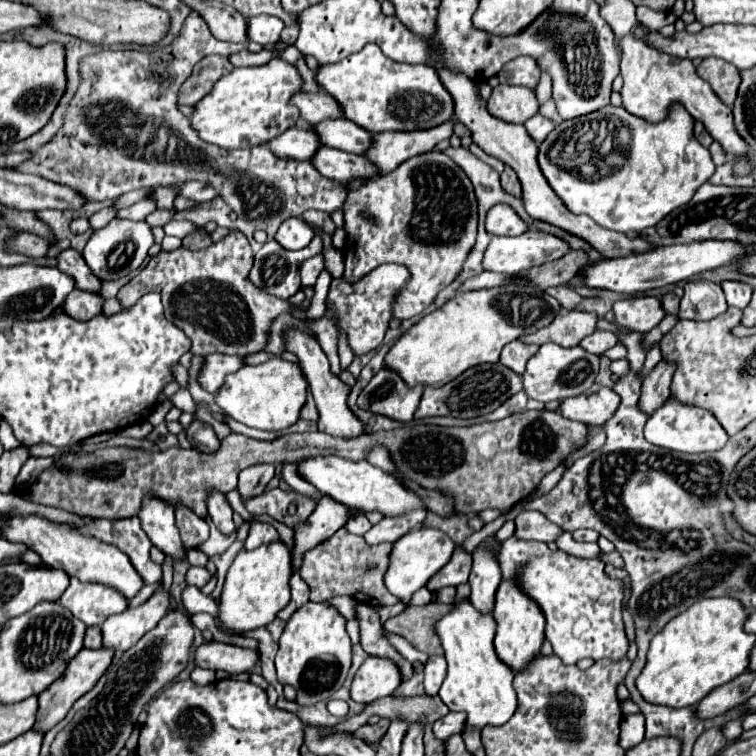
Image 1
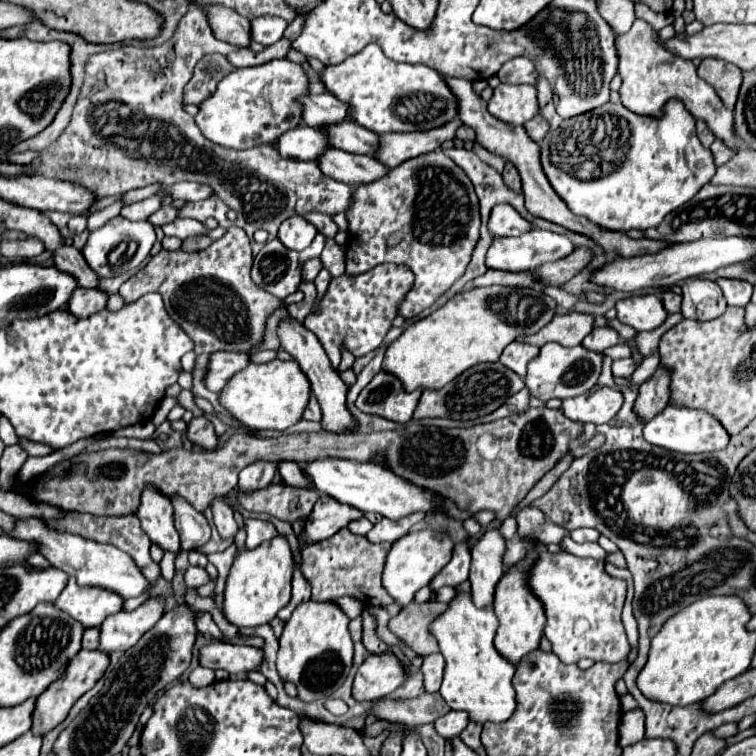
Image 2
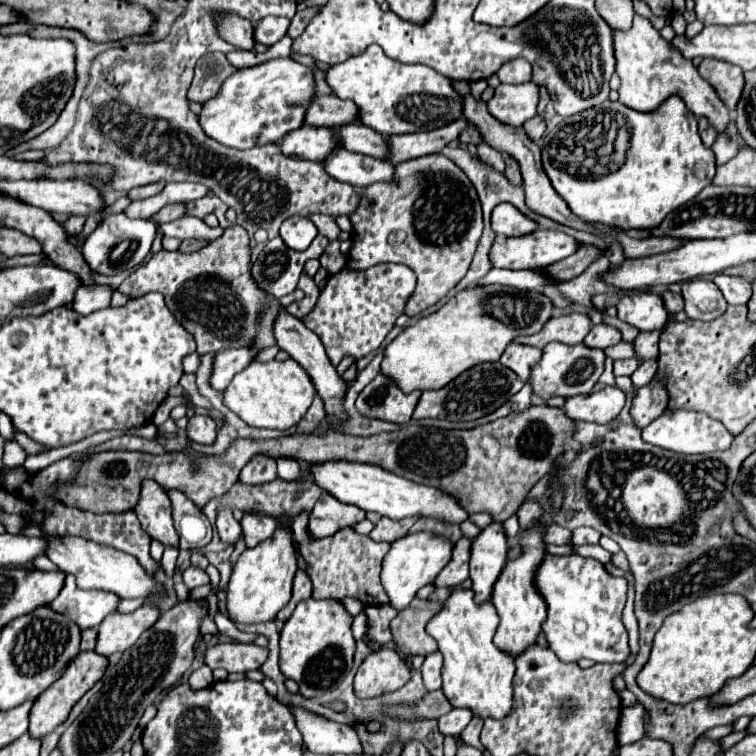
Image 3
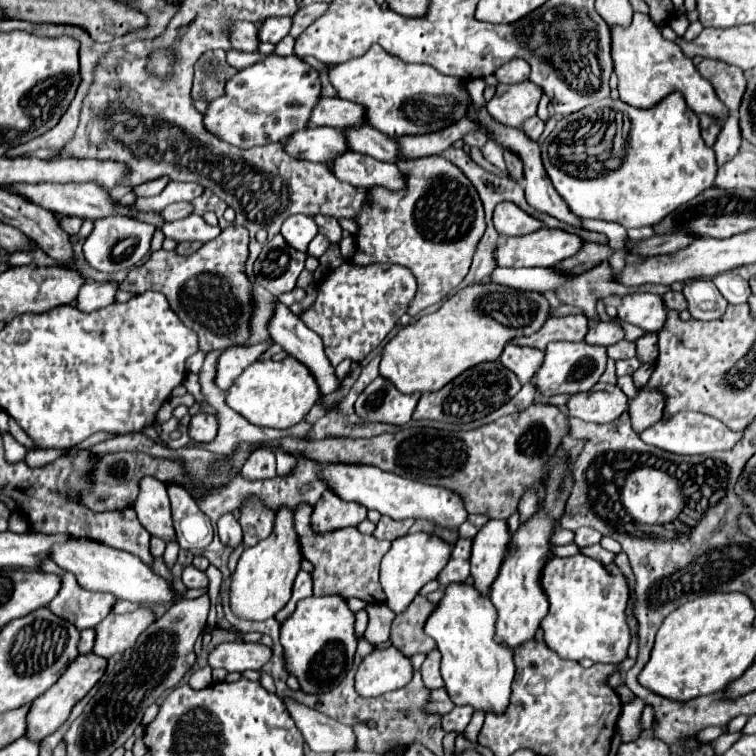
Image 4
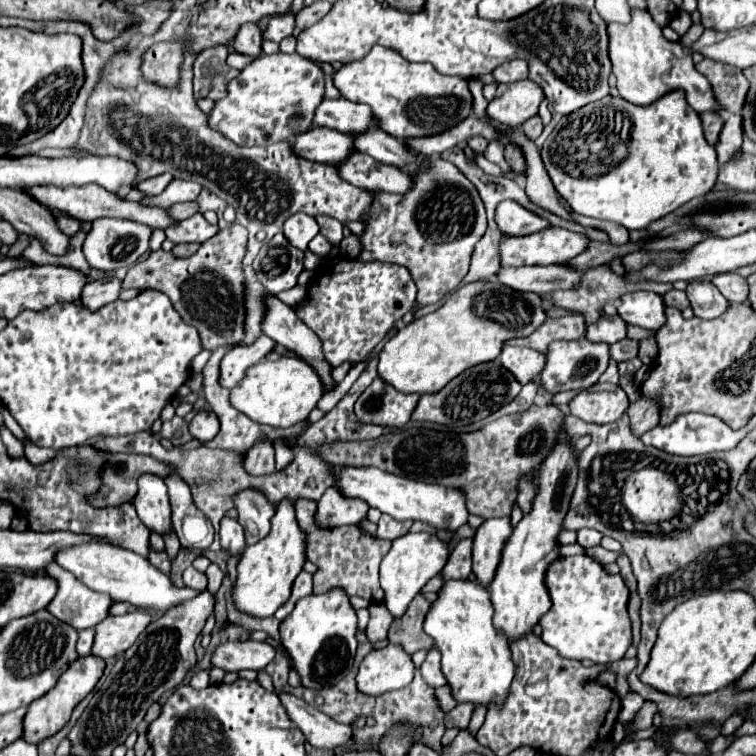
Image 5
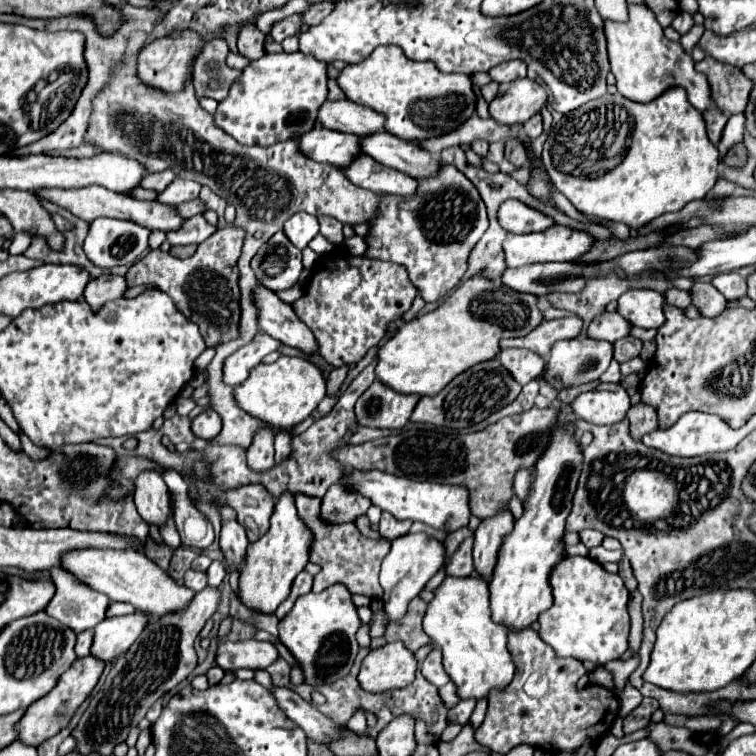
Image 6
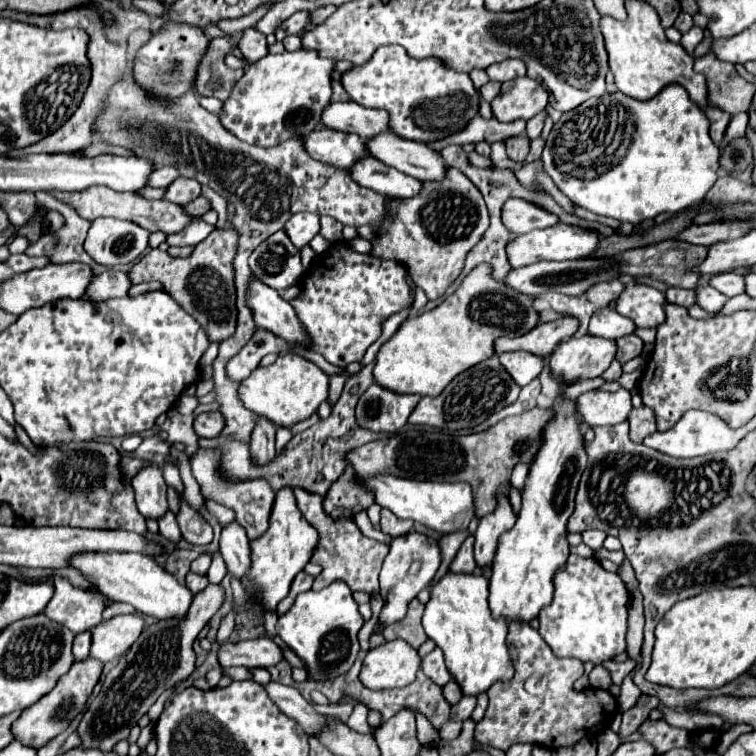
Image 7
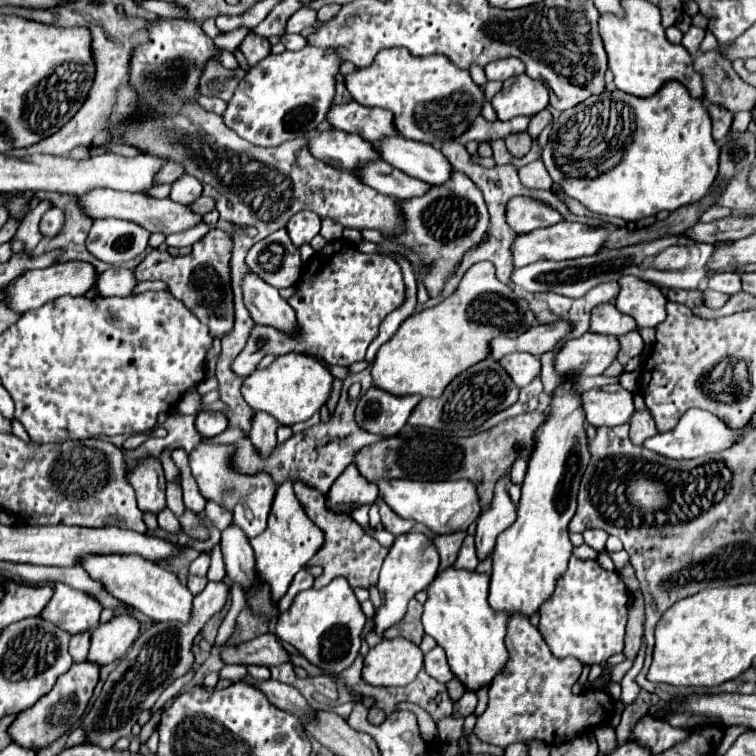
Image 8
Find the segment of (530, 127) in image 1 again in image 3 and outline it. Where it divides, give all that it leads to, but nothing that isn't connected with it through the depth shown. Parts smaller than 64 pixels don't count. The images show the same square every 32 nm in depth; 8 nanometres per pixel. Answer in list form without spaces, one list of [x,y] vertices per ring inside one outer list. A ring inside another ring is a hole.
[[[534,116],[534,118],[530,118],[528,122],[524,122],[522,128],[526,130],[526,134],[528,134],[534,142],[538,142],[538,140],[544,136],[544,132],[546,132],[546,122],[544,122],[540,116]]]

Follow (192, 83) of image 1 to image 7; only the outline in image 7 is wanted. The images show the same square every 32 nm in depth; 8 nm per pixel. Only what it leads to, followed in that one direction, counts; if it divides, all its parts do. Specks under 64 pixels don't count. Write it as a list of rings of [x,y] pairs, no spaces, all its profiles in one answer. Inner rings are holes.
[[[240,32],[234,34],[232,40],[228,40],[228,38],[212,38],[210,40],[210,44],[206,48],[206,54],[202,56],[202,60],[198,64],[198,70],[196,70],[196,82],[194,84],[196,84],[196,94],[198,96],[214,96],[218,100],[226,100],[230,90],[234,88],[234,82],[238,82],[238,78],[242,78],[244,70],[232,70],[224,64],[224,56],[232,52],[232,46],[236,46],[238,38],[240,38]]]

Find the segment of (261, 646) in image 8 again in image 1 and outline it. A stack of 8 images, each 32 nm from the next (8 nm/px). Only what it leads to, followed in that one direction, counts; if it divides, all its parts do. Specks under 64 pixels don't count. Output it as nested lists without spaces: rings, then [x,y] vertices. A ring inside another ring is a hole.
[[[206,642],[196,648],[194,662],[200,668],[210,668],[210,670],[226,670],[230,674],[240,674],[248,672],[254,668],[258,660],[258,652],[250,648],[240,648],[224,642]]]

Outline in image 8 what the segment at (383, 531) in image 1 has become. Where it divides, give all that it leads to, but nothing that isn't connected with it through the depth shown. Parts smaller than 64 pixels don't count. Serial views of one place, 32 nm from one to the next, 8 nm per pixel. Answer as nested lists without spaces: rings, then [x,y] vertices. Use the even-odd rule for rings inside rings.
[[[376,502],[376,504],[380,506],[380,516],[382,516],[382,526],[384,526],[384,530],[388,530],[388,532],[394,534],[394,536],[400,536],[400,534],[406,534],[406,532],[412,530],[414,522],[398,518],[398,514],[394,514],[388,506],[382,506],[382,502]]]

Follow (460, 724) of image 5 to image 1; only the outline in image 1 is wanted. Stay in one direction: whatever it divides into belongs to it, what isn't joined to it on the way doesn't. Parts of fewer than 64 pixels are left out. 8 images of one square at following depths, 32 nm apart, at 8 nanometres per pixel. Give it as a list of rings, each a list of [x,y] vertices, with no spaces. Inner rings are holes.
[[[448,712],[444,718],[440,718],[432,724],[434,736],[438,740],[446,740],[450,734],[462,732],[462,718],[466,718],[462,712]]]

